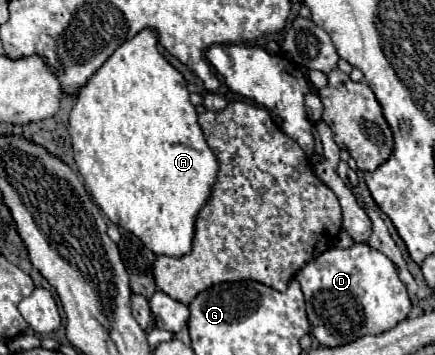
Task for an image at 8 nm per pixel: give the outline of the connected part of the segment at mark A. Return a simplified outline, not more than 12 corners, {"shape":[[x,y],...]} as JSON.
{"shape":[[154,29],[78,93],[74,161],[156,255],[192,249],[218,161]]}

